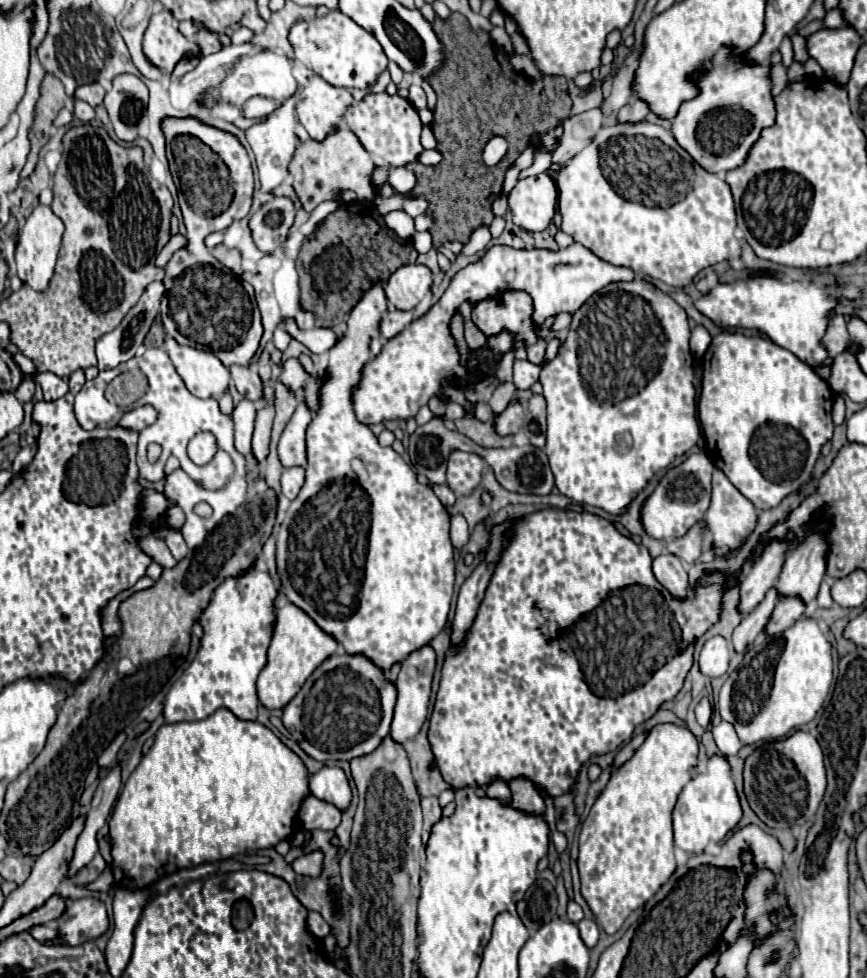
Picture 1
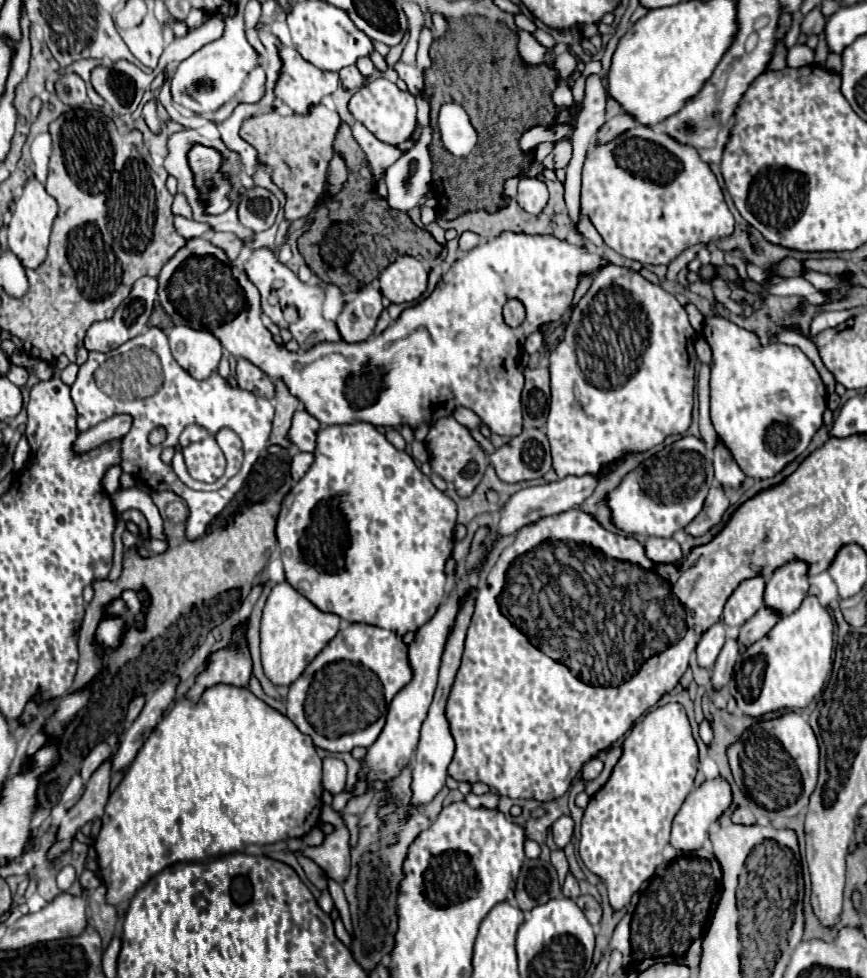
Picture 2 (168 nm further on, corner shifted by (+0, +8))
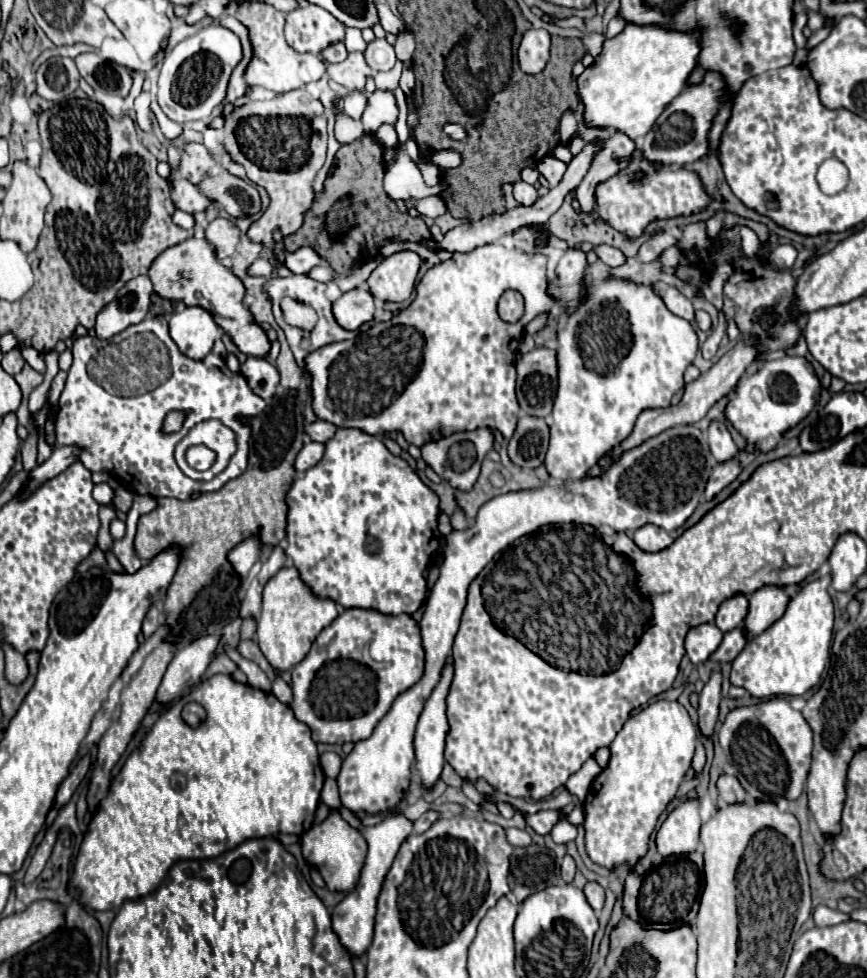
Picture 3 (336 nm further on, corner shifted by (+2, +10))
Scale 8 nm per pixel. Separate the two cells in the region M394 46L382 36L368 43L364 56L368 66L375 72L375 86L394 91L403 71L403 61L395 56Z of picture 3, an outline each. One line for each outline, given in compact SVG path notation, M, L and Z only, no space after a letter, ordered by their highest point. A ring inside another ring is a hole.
M382 36L368 43L367 50L364 50L366 62L375 73L388 72L393 69L395 62L398 61L395 55L394 46Z
M398 60L390 71L375 73L376 88L394 91L394 89L398 87L399 78L401 78L404 67L403 65L404 62Z

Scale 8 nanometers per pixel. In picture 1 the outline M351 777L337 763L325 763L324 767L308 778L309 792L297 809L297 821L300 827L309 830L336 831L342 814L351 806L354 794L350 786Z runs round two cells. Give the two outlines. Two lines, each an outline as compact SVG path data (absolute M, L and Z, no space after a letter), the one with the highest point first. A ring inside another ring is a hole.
M325 763L324 767L308 778L309 792L321 801L331 803L339 812L349 809L354 798L351 777L337 763Z
M307 794L297 809L297 821L300 827L309 830L336 831L342 812L331 803L321 801L314 795Z

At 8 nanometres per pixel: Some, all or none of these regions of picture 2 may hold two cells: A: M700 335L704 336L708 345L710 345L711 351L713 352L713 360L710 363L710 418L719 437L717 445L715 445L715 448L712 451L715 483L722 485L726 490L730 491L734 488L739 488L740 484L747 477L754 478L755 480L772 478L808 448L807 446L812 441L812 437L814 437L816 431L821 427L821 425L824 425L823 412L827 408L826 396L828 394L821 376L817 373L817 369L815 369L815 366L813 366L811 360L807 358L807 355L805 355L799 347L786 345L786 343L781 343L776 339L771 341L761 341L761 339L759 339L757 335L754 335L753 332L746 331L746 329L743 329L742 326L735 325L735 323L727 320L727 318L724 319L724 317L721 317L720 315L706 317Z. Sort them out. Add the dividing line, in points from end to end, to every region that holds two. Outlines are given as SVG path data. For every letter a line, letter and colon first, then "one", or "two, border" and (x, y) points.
A: two, border (719, 441), (724, 444), (740, 469), (747, 476)

